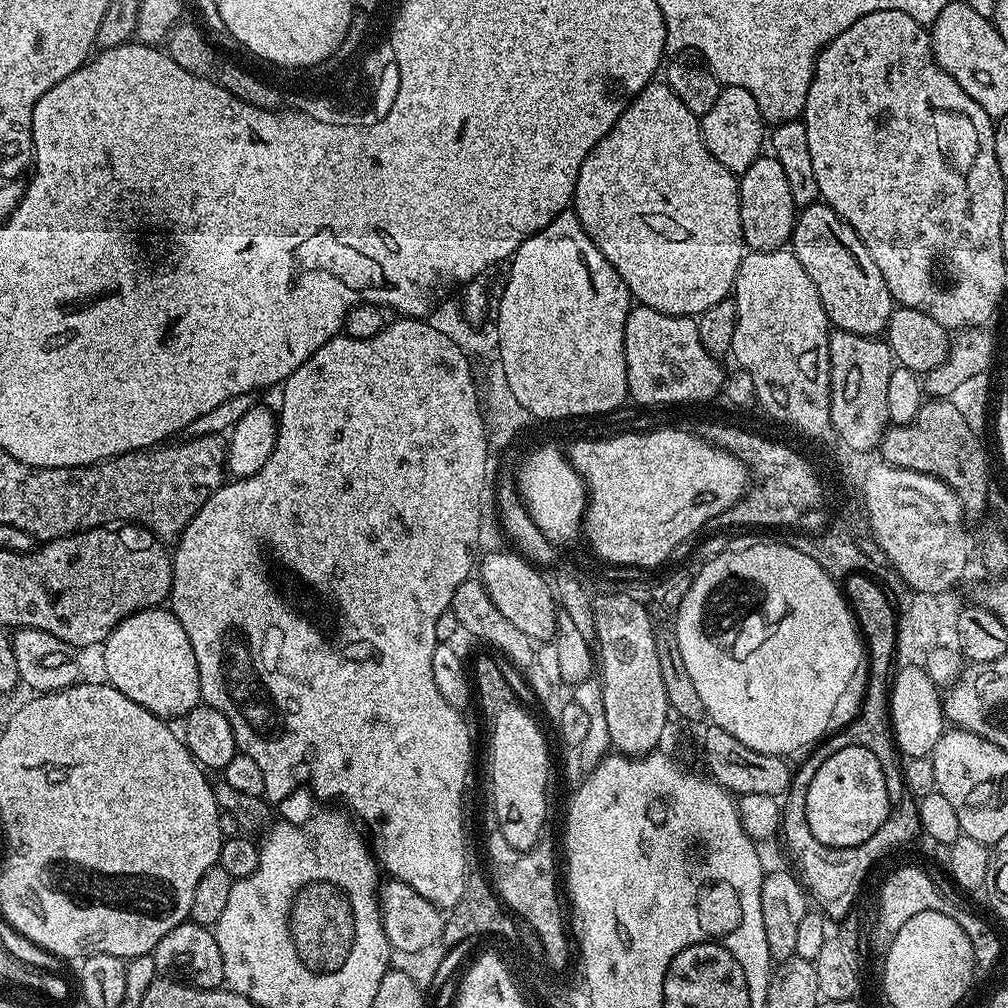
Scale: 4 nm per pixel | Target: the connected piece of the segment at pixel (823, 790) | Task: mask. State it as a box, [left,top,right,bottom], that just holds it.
[806,746,890,847]

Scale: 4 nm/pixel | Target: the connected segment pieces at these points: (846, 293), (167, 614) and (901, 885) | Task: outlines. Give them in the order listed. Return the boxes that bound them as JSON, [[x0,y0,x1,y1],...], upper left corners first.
[[790,202,894,337],[102,607,201,718],[872,864,1000,969]]

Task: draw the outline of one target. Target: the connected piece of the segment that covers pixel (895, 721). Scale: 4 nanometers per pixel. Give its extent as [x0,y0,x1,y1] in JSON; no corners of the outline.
[890,667,946,756]

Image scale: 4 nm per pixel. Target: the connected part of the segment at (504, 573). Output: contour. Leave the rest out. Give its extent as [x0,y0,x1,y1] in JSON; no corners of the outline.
[478,551,557,642]

